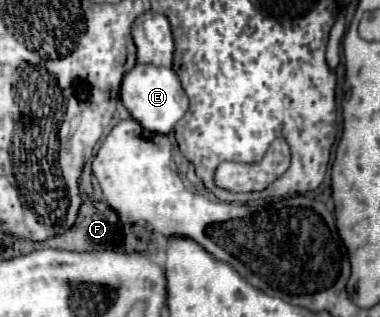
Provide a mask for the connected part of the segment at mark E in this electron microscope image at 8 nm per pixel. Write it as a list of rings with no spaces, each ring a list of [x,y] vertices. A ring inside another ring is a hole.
[[[137,64],[131,72],[125,74],[121,82],[121,102],[143,128],[159,134],[169,134],[189,108],[187,94],[183,92],[175,72],[153,64]]]

